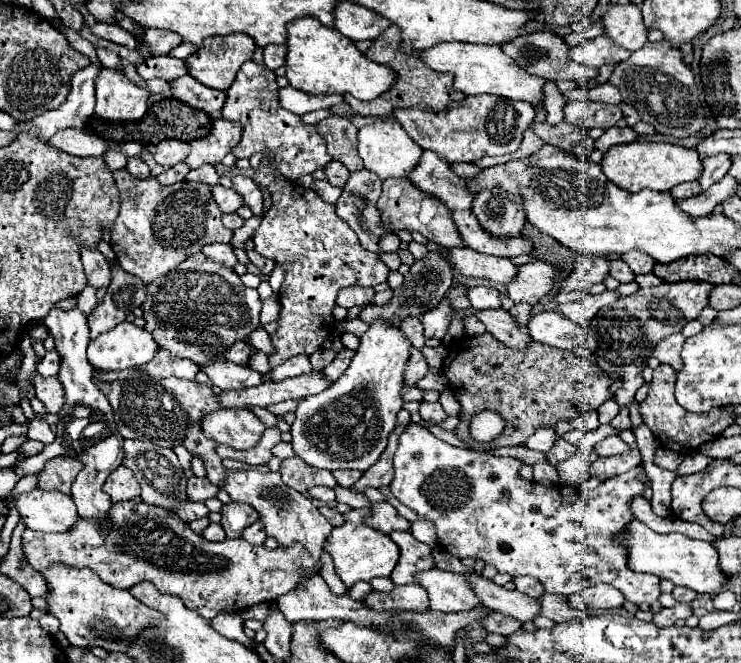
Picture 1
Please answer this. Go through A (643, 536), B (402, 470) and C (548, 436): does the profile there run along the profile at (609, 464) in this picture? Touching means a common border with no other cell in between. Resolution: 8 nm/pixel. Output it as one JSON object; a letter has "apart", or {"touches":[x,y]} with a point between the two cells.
{"A":"apart","B":{"touches":[620,473]},"C":"apart"}

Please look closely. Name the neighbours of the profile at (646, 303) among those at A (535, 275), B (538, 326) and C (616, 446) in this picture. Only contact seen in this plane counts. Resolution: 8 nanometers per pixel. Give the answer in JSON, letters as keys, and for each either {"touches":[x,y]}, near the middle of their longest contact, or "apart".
{"A":"apart","B":{"touches":[585,336]},"C":"apart"}

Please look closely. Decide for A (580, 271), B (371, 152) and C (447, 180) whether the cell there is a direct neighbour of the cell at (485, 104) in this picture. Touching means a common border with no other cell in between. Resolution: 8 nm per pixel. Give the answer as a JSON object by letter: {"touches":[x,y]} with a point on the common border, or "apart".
{"A":"apart","B":{"touches":[409,134]},"C":{"touches":[438,155]}}

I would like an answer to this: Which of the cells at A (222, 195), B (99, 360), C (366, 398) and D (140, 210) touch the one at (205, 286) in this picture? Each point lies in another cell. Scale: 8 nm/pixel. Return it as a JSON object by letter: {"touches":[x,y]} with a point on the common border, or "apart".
{"A":"apart","B":{"touches":[152,337]},"C":"apart","D":{"touches":[174,268]}}

